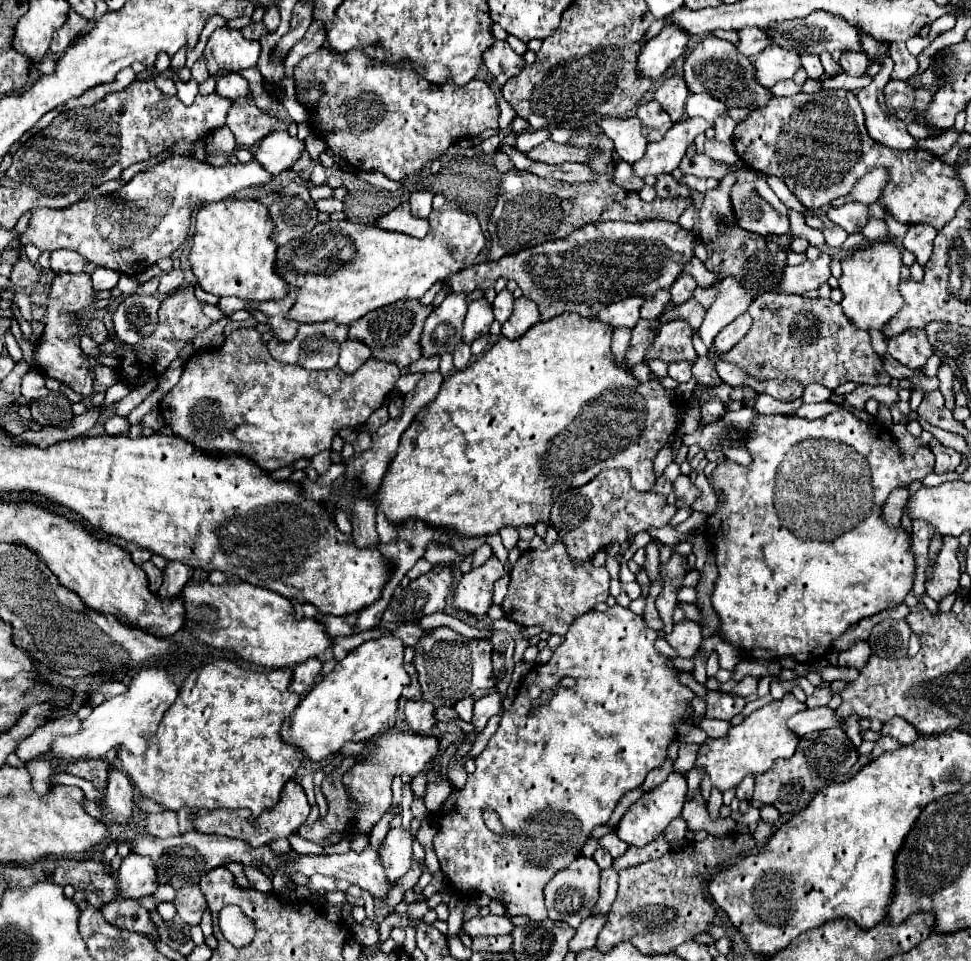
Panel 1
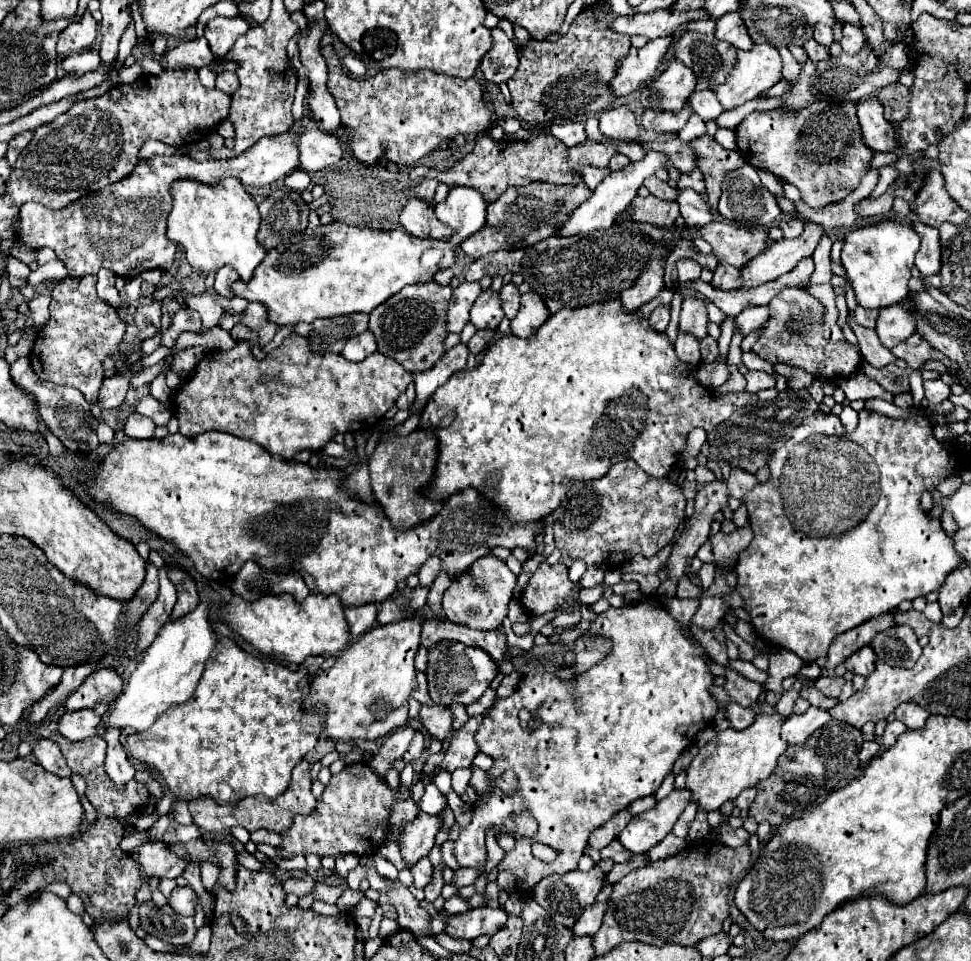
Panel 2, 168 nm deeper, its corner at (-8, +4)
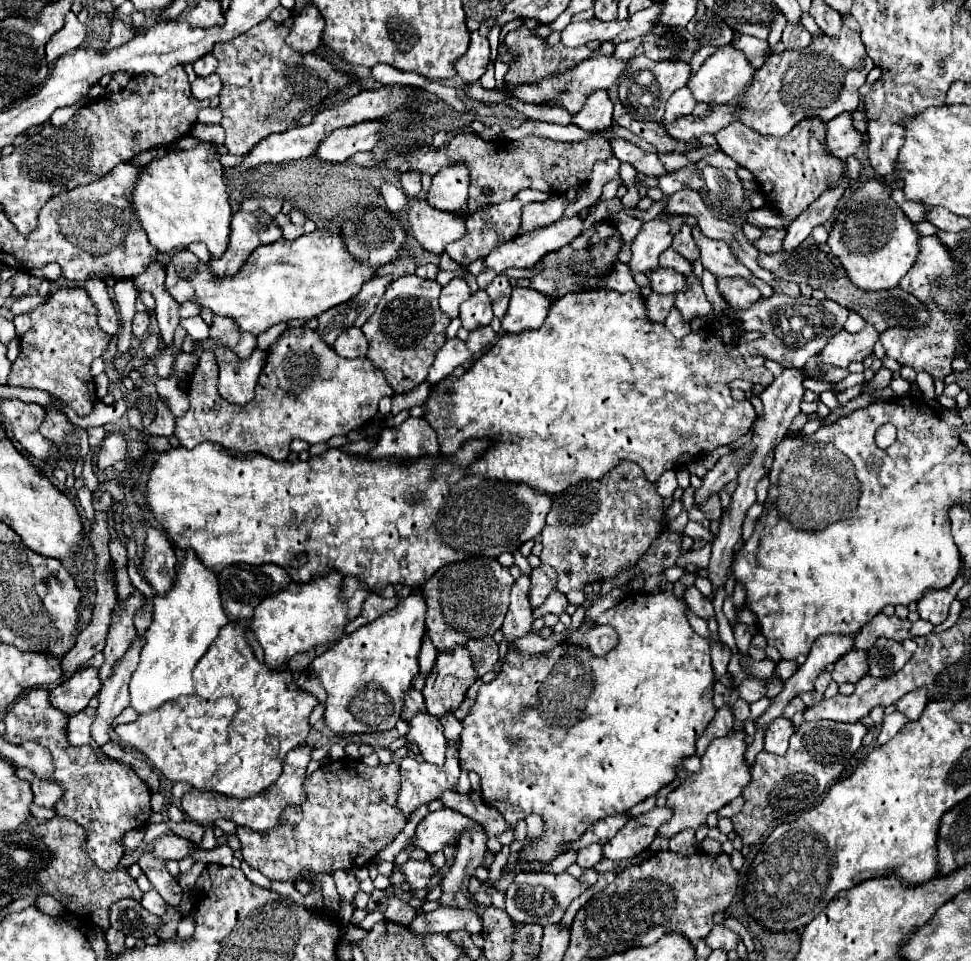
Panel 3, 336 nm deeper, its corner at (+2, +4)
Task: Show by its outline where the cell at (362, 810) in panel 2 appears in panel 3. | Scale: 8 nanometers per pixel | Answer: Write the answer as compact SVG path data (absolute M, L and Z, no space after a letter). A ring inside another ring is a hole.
M341 758L323 764L305 780L307 800L293 808L287 818L283 814L277 826L265 832L237 826L235 836L241 842L243 860L269 880L295 882L301 872L309 872L305 880L313 884L313 890L321 890L315 874L333 874L335 870L353 870L371 864L405 828L403 814L395 808L399 780L397 762L369 768L361 760Z

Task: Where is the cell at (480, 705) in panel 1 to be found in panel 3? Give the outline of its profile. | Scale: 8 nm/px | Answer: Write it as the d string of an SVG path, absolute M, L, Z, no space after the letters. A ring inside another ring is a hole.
M449 744L443 766L425 761L419 763L413 756L405 756L401 760L401 788L397 796L397 808L409 820L409 816L421 804L441 800L445 790L455 790L459 772L459 752L455 744Z

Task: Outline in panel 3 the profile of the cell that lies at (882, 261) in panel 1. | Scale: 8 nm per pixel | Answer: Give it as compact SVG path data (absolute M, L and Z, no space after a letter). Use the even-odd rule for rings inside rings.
M865 180L849 192L845 208L833 222L827 244L845 266L851 282L875 292L895 288L909 272L919 254L919 238L911 220L891 198L889 188L879 180Z

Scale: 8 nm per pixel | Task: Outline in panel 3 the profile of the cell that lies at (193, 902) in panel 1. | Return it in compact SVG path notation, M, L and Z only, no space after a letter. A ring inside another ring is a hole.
M149 890L147 894L143 894L141 906L143 906L147 912L155 914L155 916L163 916L165 910L167 910L167 902L159 896L157 890Z

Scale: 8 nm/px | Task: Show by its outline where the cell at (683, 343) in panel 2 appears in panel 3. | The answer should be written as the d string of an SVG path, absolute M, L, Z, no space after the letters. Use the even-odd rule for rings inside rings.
M675 308L669 312L669 316L667 316L665 324L667 324L667 328L671 330L671 334L673 334L675 338L683 338L683 336L687 336L687 334L691 332L689 322L683 322L683 318L681 318L679 310L675 310Z

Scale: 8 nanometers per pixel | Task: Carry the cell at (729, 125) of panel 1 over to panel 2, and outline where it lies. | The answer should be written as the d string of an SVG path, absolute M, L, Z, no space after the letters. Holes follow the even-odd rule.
M755 44L753 50L749 50L749 52L739 50L737 64L733 66L727 82L723 86L713 88L713 92L717 94L721 106L725 110L731 110L731 108L737 108L737 106L741 106L743 102L747 102L751 98L757 98L761 92L775 86L783 78L781 72L783 72L783 58L781 58L779 50L773 48L771 44Z

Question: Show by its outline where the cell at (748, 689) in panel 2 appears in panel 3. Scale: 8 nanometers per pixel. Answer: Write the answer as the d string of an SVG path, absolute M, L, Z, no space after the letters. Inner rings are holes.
M745 678L745 682L739 686L739 696L743 700L747 700L749 704L751 702L757 702L765 696L767 692L767 682L765 680L753 680L753 678Z

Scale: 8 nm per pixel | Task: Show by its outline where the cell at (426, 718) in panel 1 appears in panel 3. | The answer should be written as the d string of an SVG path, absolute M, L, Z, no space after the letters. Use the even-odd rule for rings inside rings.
M421 712L409 722L409 732L407 738L415 744L419 744L421 756L425 762L441 766L445 762L445 752L447 752L447 742L443 738L443 726L439 718Z

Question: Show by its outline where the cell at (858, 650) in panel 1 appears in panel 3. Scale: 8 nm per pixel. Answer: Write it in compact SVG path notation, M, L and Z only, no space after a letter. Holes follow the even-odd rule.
M851 650L847 652L845 656L841 656L837 662L835 662L835 668L833 668L833 680L837 684L843 684L843 682L851 682L855 684L859 678L863 678L863 674L869 672L869 666L867 666L867 652L865 650Z

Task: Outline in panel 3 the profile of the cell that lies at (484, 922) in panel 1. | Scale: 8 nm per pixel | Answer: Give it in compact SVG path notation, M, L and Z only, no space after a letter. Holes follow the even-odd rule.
M439 906L433 912L421 912L413 918L409 928L417 934L423 932L443 932L449 934L453 930L467 930L469 934L481 932L481 918L475 910L461 910L451 906Z

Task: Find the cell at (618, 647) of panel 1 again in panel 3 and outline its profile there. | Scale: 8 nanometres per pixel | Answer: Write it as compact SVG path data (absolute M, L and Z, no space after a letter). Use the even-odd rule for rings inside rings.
M521 576L511 590L511 606L509 612L505 616L505 622L501 626L503 638L509 642L509 652L503 658L503 668L497 674L497 678L493 678L489 684L483 684L479 690L479 696L475 700L475 706L471 710L471 714L463 720L463 734L461 734L461 748L459 748L459 764L463 770L473 770L479 774L481 778L481 792L483 792L483 800L495 808L501 810L501 814L507 818L509 824L517 824L521 818L525 818L527 814L541 814L545 820L545 834L533 840L533 846L523 848L523 856L519 856L521 862L529 862L529 860L539 860L539 862L549 862L553 856L557 856L557 852L565 852L565 844L577 840L591 824L595 824L601 818L607 816L615 816L621 812L627 812L631 806L643 802L645 798L657 794L663 786L671 784L677 778L677 768L683 766L683 760L695 754L695 742L697 738L703 734L703 730L707 728L707 724L714 718L717 709L713 704L713 668L711 668L711 660L709 660L709 644L705 638L701 638L689 624L687 620L687 604L683 598L675 598L673 592L655 592L655 594L633 594L629 598L625 598L621 604L617 604L615 608L603 612L595 624L611 624L617 632L619 632L619 644L615 650L611 650L607 654L607 658L597 658L591 654L591 658L583 658L581 666L587 666L587 686L581 688L581 694L577 698L571 698L569 702L559 702L557 706L539 706L539 694L543 694L543 678L539 678L539 656L525 656L519 654L513 648L513 642L517 638L531 634L532 624L534 622L533 610L529 604L529 590L531 590L531 582L529 576Z

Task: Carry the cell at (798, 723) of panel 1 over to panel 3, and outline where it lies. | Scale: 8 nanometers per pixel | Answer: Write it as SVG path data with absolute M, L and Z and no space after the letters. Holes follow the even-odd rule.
M777 718L771 722L765 730L765 740L763 740L763 750L769 754L783 756L789 746L789 736L793 734L793 724L787 718Z

